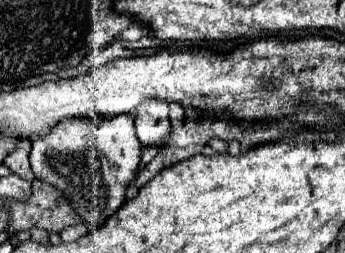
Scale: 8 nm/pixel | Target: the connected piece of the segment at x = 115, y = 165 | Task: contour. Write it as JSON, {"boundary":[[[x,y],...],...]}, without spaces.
{"boundary":[[[133,115],[93,121],[89,117],[61,119],[49,133],[37,137],[31,149],[31,171],[51,183],[85,217],[89,231],[101,227],[123,203],[125,191],[141,163],[141,141],[135,135]]]}

